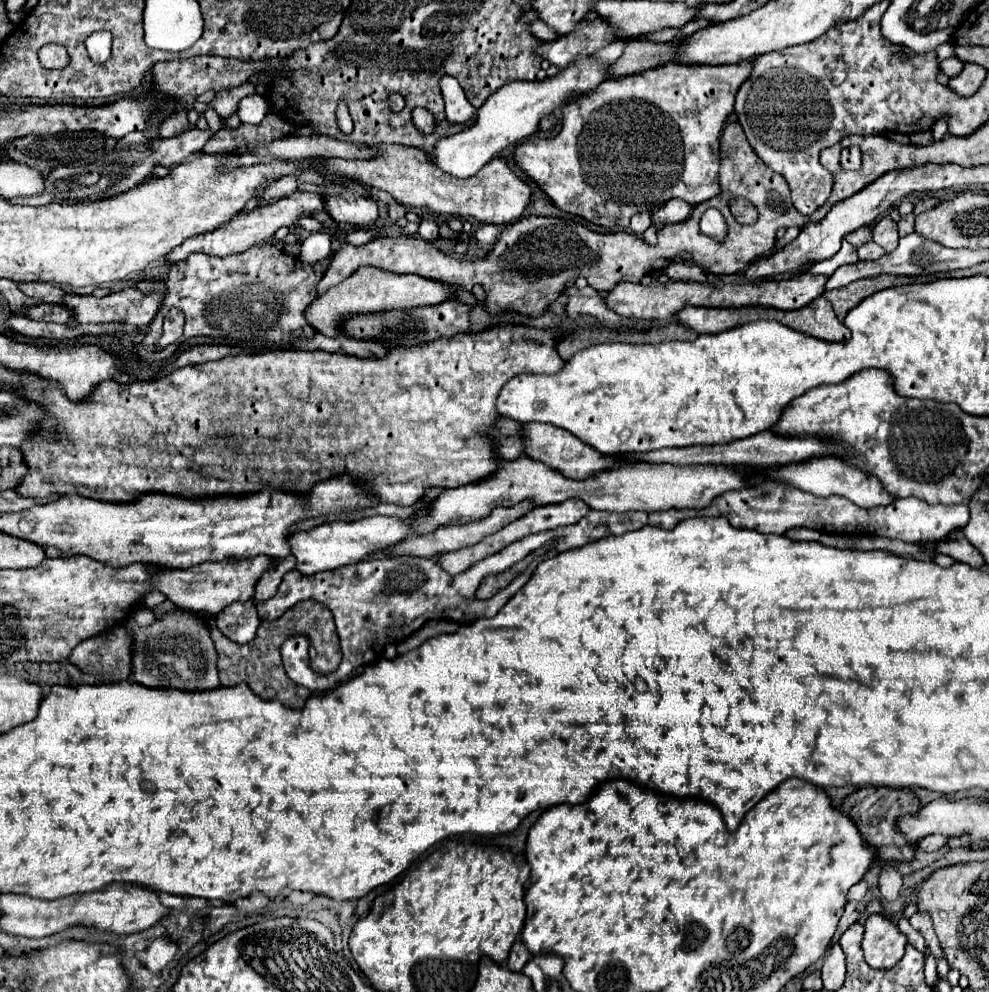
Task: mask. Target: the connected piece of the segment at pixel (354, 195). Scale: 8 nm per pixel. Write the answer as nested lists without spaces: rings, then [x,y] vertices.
[[[351,182],[339,196],[327,196],[327,212],[335,222],[347,222],[355,226],[373,226],[379,220],[379,206],[373,200],[363,198],[363,186]]]

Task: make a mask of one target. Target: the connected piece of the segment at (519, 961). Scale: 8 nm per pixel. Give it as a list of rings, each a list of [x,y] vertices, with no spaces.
[[[517,940],[517,942],[513,944],[513,948],[511,948],[511,954],[509,954],[509,960],[507,960],[507,968],[509,968],[511,972],[521,972],[529,958],[531,958],[531,954],[529,954],[527,948],[523,946],[523,942]]]

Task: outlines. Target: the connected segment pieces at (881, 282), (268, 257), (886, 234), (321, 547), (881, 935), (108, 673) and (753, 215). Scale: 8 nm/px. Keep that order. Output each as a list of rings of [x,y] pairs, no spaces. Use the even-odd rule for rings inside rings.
[[[881,274],[875,278],[865,278],[865,280],[855,280],[849,286],[837,288],[837,290],[827,290],[823,296],[831,302],[837,318],[843,322],[847,312],[851,308],[855,308],[861,300],[865,300],[867,296],[885,290],[885,288],[893,288],[893,286],[901,286],[901,284],[909,284],[909,276],[891,276],[891,274]]]
[[[275,244],[251,246],[245,252],[229,254],[225,258],[209,254],[191,254],[187,260],[171,264],[167,276],[167,296],[159,316],[149,324],[149,332],[143,342],[135,346],[131,353],[139,360],[161,360],[161,352],[155,352],[153,346],[161,338],[163,320],[167,312],[177,306],[185,312],[183,336],[177,344],[193,336],[213,336],[225,338],[241,346],[285,346],[297,338],[309,338],[315,330],[307,324],[303,312],[315,300],[315,286],[319,276],[327,270],[329,262],[307,266],[295,256],[285,254]]]
[[[885,216],[881,218],[879,222],[875,222],[873,226],[873,242],[877,242],[881,248],[885,248],[887,254],[891,254],[895,248],[897,248],[897,242],[899,242],[899,234],[897,234],[897,224]]]
[[[373,516],[373,518],[361,518],[353,522],[323,522],[321,526],[315,526],[305,532],[295,532],[291,536],[291,552],[297,558],[297,570],[313,576],[317,572],[335,570],[347,564],[359,562],[363,556],[385,548],[393,542],[399,542],[409,532],[411,520],[399,520],[399,518],[385,518],[385,516]]]
[[[871,914],[865,922],[863,936],[863,954],[865,962],[871,968],[889,970],[893,968],[905,954],[907,938],[899,932],[899,928],[881,914]]]
[[[125,626],[83,640],[71,654],[71,662],[85,672],[93,672],[99,682],[129,680],[133,672],[133,636]]]
[[[731,202],[731,212],[741,224],[753,224],[757,220],[757,208],[751,202]]]

